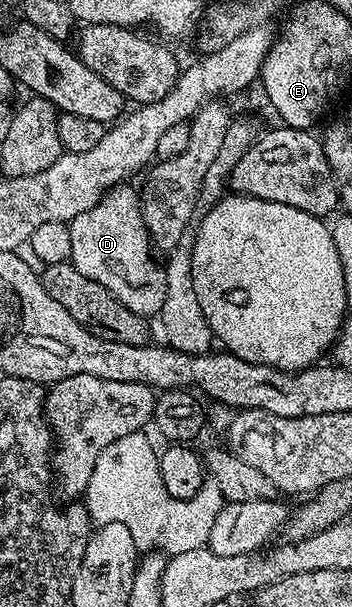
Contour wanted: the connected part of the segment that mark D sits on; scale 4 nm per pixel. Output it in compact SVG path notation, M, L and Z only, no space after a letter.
M115 187L102 200L88 211L76 215L68 222L70 234L72 235L72 255L70 261L88 279L100 283L100 287L107 289L113 297L128 311L136 311L141 317L150 319L158 315L162 309L165 299L166 275L163 266L154 262L154 257L150 254L152 242L150 232L146 229L146 224L142 218L142 206L137 192L134 193L127 187Z

